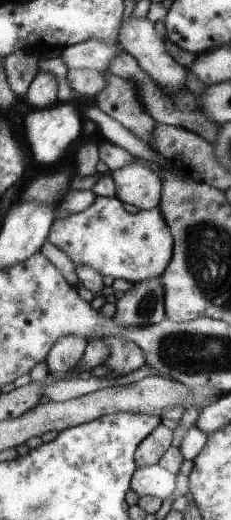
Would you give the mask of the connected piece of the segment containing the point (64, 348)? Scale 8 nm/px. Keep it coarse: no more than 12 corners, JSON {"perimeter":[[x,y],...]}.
{"perimeter":[[84,336],[61,337],[46,359],[57,381],[74,377],[88,345]]}

